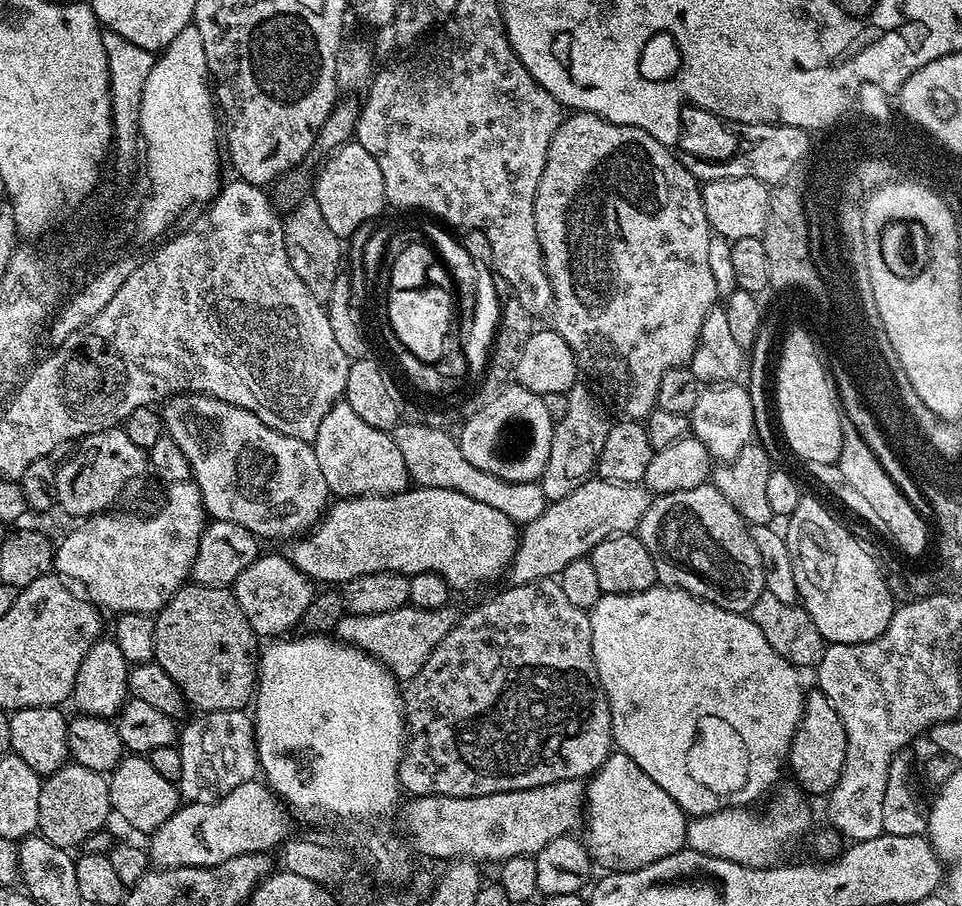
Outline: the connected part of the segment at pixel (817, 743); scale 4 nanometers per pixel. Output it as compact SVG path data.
M809 691L804 701L804 717L800 720L796 737L792 739L792 749L789 750L787 759L790 768L792 764L792 776L796 784L812 796L823 797L829 793L838 782L846 761L846 746L846 730L843 729L842 718L835 712L834 706L821 691Z

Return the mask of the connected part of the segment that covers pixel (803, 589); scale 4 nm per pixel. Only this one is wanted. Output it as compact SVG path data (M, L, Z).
M805 495L798 502L798 506L794 510L792 516L787 517L788 532L783 533L784 541L788 543L790 550L790 562L794 562L794 582L798 586L799 603L808 611L810 618L814 622L814 626L818 626L818 634L822 634L822 638L828 644L850 644L850 643L866 643L872 639L878 638L886 630L892 621L892 613L894 611L894 603L892 604L892 592L888 589L888 584L884 581L884 572L880 569L880 564L856 541L856 536L843 524L840 520L835 520L814 497Z

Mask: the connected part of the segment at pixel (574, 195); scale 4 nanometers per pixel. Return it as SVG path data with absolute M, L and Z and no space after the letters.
M573 111L569 118L561 119L554 138L550 138L550 150L546 158L546 166L542 170L542 178L538 182L538 190L534 198L534 222L538 230L538 242L542 246L546 274L552 287L551 327L562 338L566 338L566 346L574 350L576 362L581 373L584 372L621 408L625 417L643 421L656 408L658 386L662 382L662 374L666 370L682 368L692 363L692 355L702 332L702 322L706 314L717 303L716 272L712 269L712 240L714 233L708 226L704 213L704 203L700 197L701 185L680 164L680 157L669 145L658 142L658 138L650 138L646 130L638 126L622 126L615 124L593 112Z

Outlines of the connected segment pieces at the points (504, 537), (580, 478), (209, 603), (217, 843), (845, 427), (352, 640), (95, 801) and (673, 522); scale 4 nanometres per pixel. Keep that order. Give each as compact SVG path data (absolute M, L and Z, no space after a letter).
M409 487L407 492L393 496L345 496L329 503L319 522L307 534L291 541L292 549L286 552L289 560L302 574L324 586L343 586L362 574L375 572L401 572L409 578L423 572L437 572L449 589L476 588L487 580L504 576L515 558L518 539L517 525L506 514L466 498L445 488Z
M577 384L566 395L566 415L552 429L550 456L540 479L543 492L550 502L572 493L593 475L598 454L602 452L606 434L612 425L601 404L583 384Z
M185 583L170 598L170 602L166 602L166 606L155 613L154 619L155 663L160 664L166 674L170 674L173 682L184 691L184 699L193 709L200 708L196 710L201 713L244 710L253 703L254 689L258 683L258 637L250 622L246 622L246 614L242 614L242 606L238 606L235 591L231 587Z
M259 779L234 786L230 794L209 804L185 803L151 833L146 851L156 868L209 868L251 852L279 849L294 825L283 800Z
M846 419L842 422L842 450L838 467L846 481L854 486L855 492L872 507L872 516L888 524L899 543L895 549L908 556L920 556L928 548L928 524L920 517L920 512L908 501L908 496L896 485L891 471L882 466L874 450L863 440L854 423Z
M448 606L443 608L413 608L404 612L401 608L386 614L345 614L336 624L334 632L343 643L361 648L369 656L379 660L391 670L397 681L413 680L422 670L426 658L446 638L452 628L448 620L457 620L458 616L448 616Z
M69 762L56 772L51 772L41 783L40 793L38 794L38 832L45 836L54 846L76 850L83 840L88 840L104 823L108 816L113 815L112 803L110 802L110 790L108 789L108 776L103 772L86 770L86 766Z
M711 482L694 486L694 490L656 496L642 514L638 535L642 546L650 550L650 558L654 558L656 579L661 585L681 588L722 610L741 614L751 613L754 602L765 592L762 557L758 555L758 546L754 546L749 525Z

